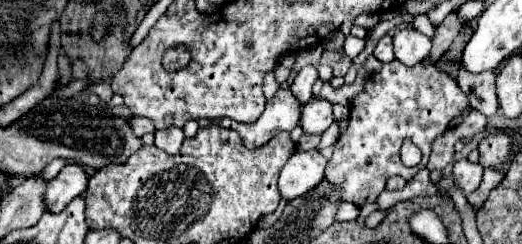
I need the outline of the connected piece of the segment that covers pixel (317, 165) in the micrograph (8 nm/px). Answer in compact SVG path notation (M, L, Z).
M317 150L295 152L279 176L281 198L291 202L315 188L323 180L325 164L325 156L321 156Z

